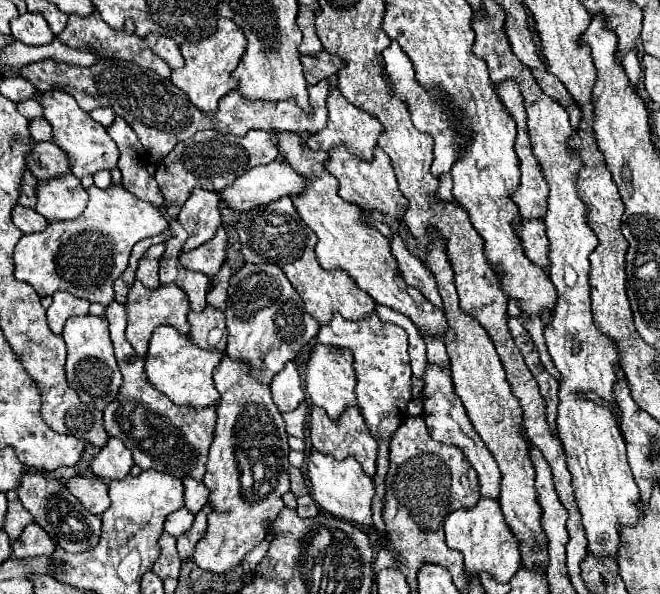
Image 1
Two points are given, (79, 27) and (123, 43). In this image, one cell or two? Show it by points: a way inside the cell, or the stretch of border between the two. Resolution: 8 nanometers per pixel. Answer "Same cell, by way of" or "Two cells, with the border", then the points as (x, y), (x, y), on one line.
Same cell, by way of (112, 36), (114, 44)

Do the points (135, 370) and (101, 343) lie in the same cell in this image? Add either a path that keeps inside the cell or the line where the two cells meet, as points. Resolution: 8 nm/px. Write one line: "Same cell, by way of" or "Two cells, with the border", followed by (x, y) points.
Two cells, with the border (102, 411), (115, 400), (120, 387), (123, 385), (123, 375), (114, 353), (108, 320), (104, 317)

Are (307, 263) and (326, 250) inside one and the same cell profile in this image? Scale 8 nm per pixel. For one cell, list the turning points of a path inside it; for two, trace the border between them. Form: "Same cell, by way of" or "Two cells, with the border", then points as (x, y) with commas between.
Two cells, with the border (302, 219), (317, 235), (318, 242), (315, 254), (319, 264), (328, 271), (343, 271), (348, 275), (348, 279), (352, 279), (352, 281)

